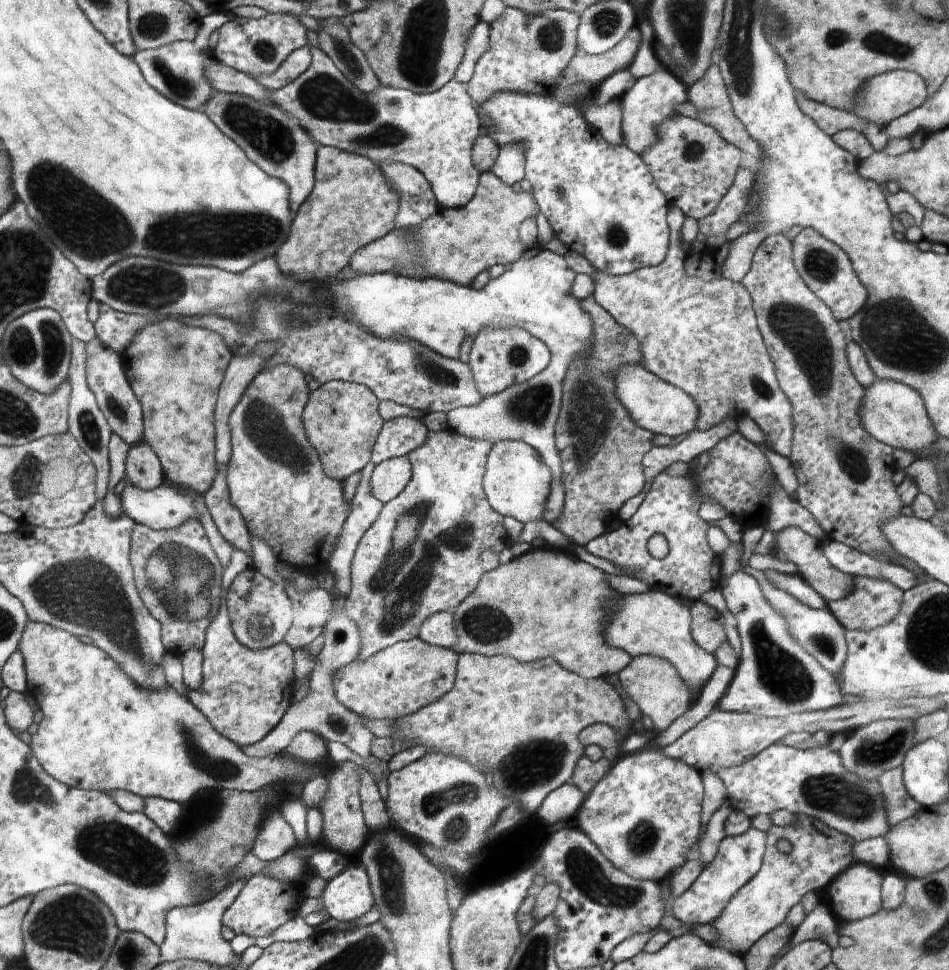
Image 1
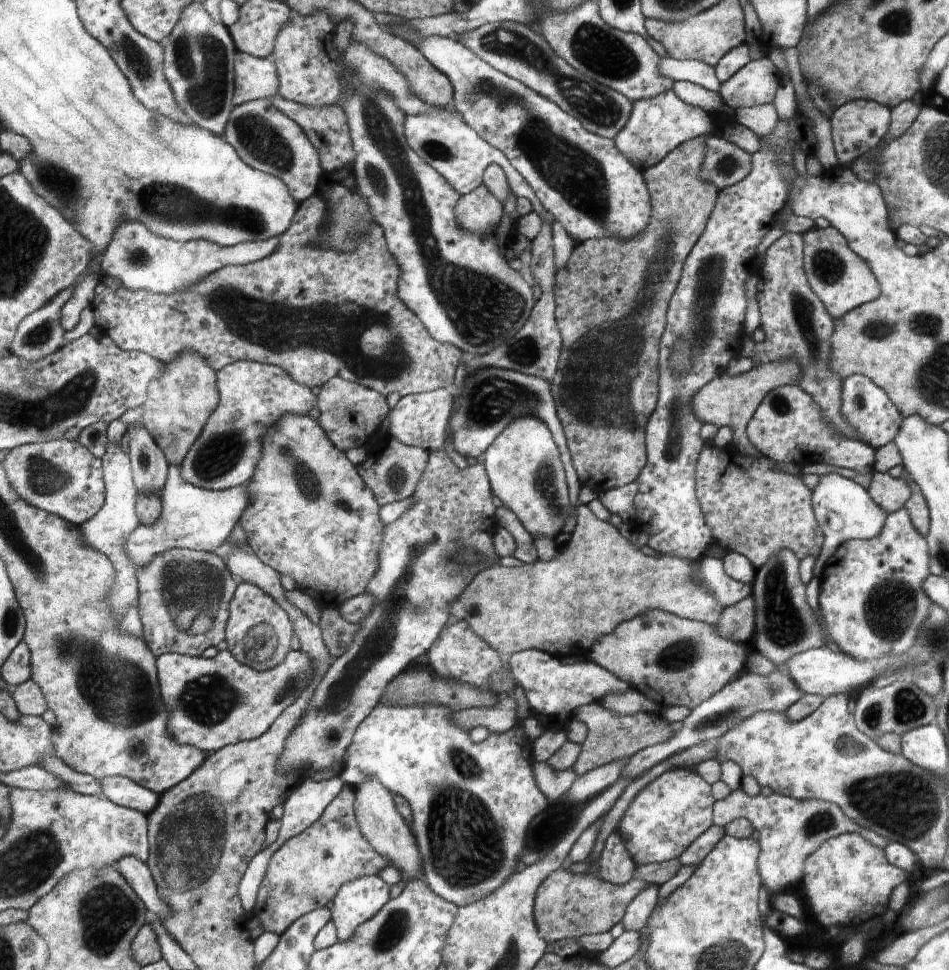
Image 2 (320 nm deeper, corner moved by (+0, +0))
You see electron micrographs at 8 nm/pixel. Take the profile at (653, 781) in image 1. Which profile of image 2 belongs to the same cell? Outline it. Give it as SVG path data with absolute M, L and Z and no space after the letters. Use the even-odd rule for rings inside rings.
M686 766L674 767L658 776L635 796L618 823L616 832L624 839L625 846L636 865L667 861L679 857L698 836L713 825L714 804L716 800L711 785L696 770Z

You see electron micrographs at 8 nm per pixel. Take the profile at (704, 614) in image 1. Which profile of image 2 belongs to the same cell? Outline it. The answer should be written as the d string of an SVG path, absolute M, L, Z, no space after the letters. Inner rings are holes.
M750 594L736 604L725 606L714 626L724 638L747 644L755 632L755 602Z

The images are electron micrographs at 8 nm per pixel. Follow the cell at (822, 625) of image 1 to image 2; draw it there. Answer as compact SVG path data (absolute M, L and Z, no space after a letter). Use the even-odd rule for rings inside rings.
M782 548L771 554L756 570L751 595L755 602L756 642L753 651L764 655L776 668L783 667L790 655L826 644L827 637L822 621L814 618L813 611L806 602L805 584L799 575L798 557L790 549Z

